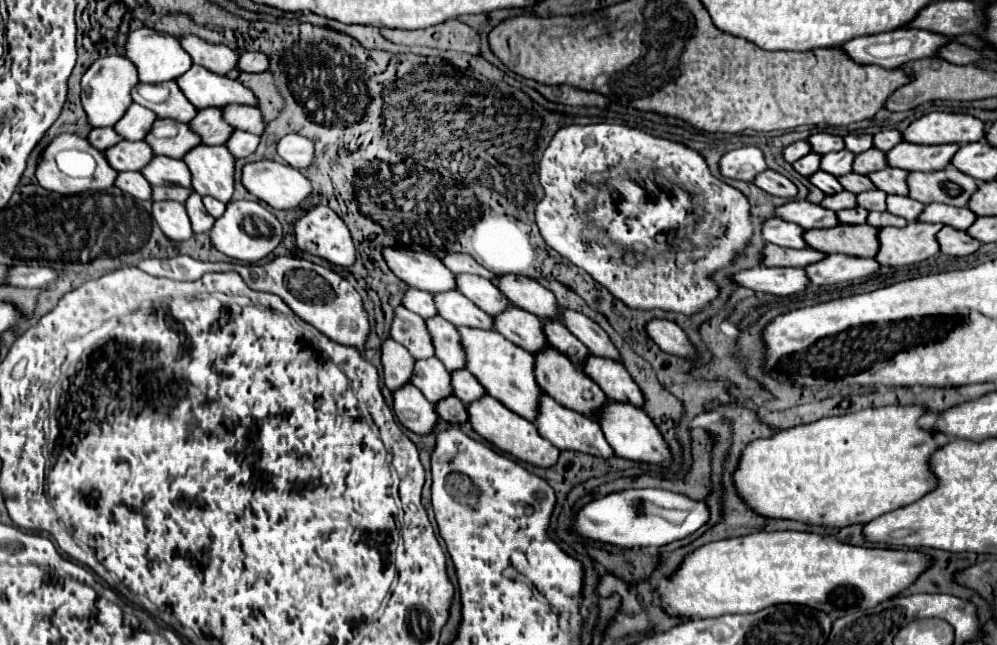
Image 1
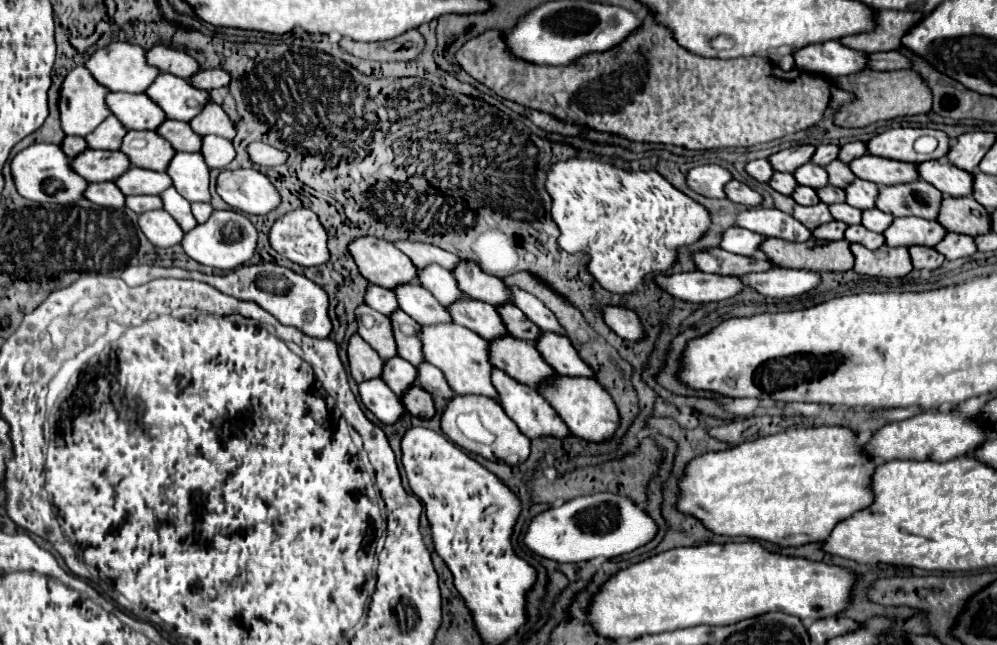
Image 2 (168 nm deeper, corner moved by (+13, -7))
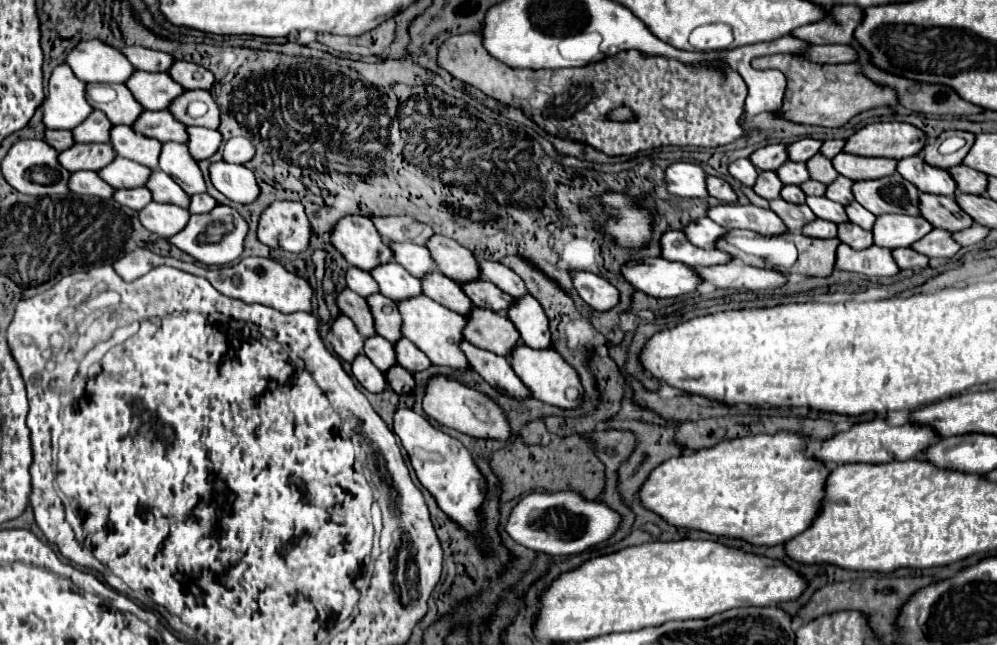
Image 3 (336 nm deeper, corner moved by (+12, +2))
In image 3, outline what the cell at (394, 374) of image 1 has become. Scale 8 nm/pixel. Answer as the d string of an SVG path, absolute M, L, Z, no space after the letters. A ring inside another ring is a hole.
M339 315L333 321L333 325L331 325L329 333L327 333L327 339L329 339L333 351L341 359L345 359L349 363L351 363L351 359L355 359L355 355L359 355L363 351L363 341L365 341L359 335L359 331L355 329L353 321L349 317L345 317L345 315Z

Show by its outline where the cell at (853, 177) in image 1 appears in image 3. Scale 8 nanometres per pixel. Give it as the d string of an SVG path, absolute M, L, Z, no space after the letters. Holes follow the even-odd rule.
M809 179L809 181L801 183L799 187L801 187L801 191L805 191L805 195L823 195L827 185L823 185L823 183L819 183L819 181L811 181L811 179Z

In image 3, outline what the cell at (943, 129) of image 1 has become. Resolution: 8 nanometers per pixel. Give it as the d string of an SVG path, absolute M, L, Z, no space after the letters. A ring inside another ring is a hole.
M871 123L853 133L843 151L861 157L905 159L917 155L925 145L925 135L909 123Z

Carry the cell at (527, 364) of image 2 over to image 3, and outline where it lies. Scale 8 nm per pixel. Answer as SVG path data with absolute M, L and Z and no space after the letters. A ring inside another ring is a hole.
M473 307L473 311L467 315L463 339L479 349L507 357L519 343L519 333L503 313Z

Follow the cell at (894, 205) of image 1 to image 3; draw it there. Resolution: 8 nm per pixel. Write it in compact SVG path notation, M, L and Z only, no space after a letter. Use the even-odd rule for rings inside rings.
M853 201L853 203L849 203L847 207L845 207L845 213L847 213L847 217L849 217L849 221L851 223L855 223L855 225L859 225L859 227L863 227L865 231L871 231L873 229L873 225L875 225L875 215L871 215L865 207L861 207L857 201Z

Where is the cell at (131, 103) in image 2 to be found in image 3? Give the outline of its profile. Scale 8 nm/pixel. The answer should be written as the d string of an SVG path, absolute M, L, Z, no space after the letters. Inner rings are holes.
M111 85L111 87L117 91L115 101L111 101L111 103L89 101L91 107L103 111L113 125L133 125L133 121L139 117L143 107L135 101L135 97L129 93L129 89L125 85Z

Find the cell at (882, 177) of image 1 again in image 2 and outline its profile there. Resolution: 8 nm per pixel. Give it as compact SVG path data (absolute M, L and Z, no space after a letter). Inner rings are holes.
M856 180L846 188L846 202L860 210L868 210L876 206L878 186L868 180Z

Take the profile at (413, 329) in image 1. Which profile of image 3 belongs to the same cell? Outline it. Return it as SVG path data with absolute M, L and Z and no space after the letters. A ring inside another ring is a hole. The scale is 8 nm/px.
M347 287L341 289L341 291L337 293L337 307L339 307L339 311L341 311L343 315L347 315L349 319L353 319L357 331L359 331L363 337L373 337L373 335L377 335L377 333L375 333L375 327L373 327L373 317L371 317L369 305L367 305L367 301L365 301L361 295L349 291Z

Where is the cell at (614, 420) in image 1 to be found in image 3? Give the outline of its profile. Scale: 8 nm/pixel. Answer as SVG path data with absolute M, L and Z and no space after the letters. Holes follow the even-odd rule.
M517 343L517 347L513 347L513 351L507 355L511 369L515 371L515 375L523 381L523 385L531 391L531 395L543 403L549 405L557 405L561 409L575 409L581 403L581 381L579 375L575 373L575 369L563 361L563 357L549 349L549 351L537 351L531 347L525 347L523 343Z

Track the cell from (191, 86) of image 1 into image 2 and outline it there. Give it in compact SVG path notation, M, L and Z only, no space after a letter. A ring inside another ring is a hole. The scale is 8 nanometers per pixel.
M160 74L146 94L166 112L168 118L184 122L198 116L198 112L204 110L204 104L210 102L208 90L200 90L188 80L170 74Z

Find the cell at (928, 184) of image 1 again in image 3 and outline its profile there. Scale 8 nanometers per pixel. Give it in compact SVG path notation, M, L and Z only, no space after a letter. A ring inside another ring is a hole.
M897 173L873 181L857 181L853 183L851 191L855 201L877 217L885 213L919 215L917 187Z

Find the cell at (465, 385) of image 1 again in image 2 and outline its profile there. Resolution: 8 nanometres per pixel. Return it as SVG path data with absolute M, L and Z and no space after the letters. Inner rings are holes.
M420 364L418 366L418 380L416 380L416 384L420 388L424 388L426 392L430 392L432 396L438 396L438 398L450 400L454 396L452 388L448 388L448 384L444 380L444 374L432 364Z

